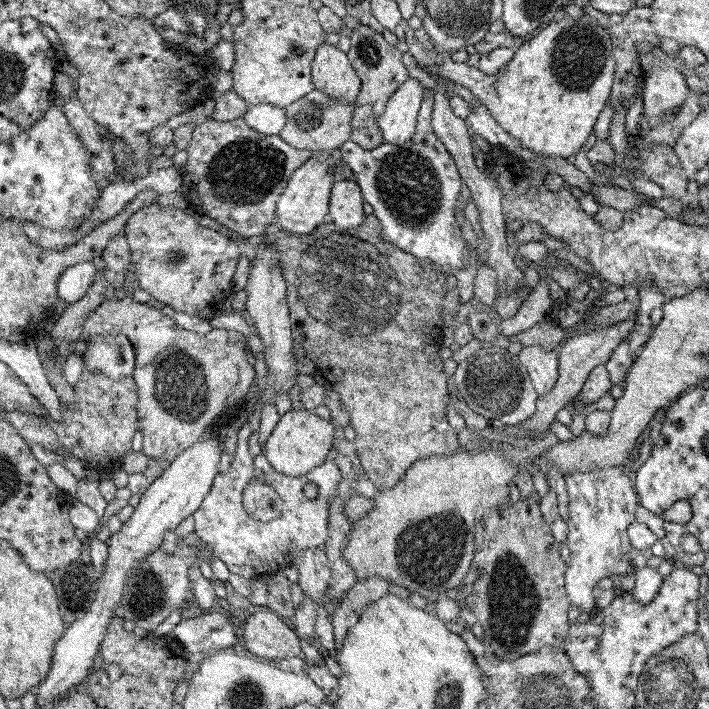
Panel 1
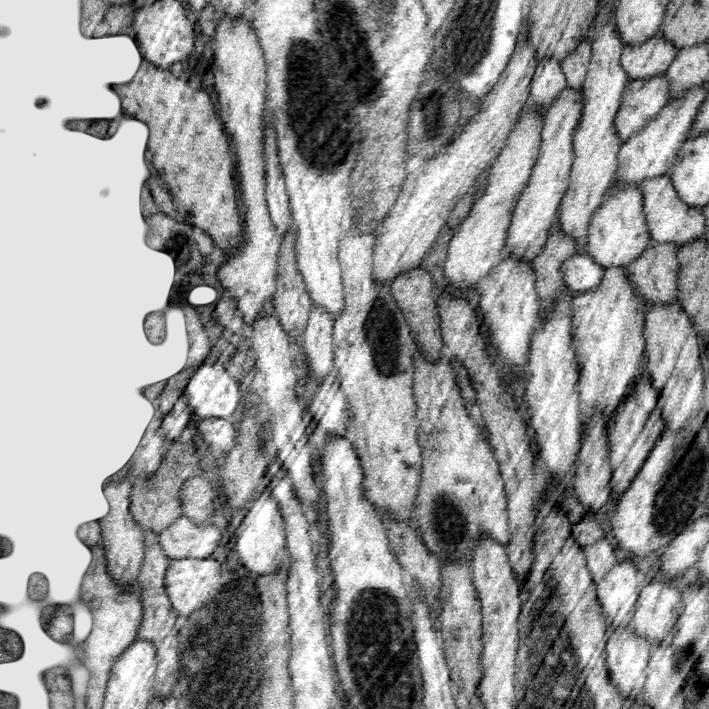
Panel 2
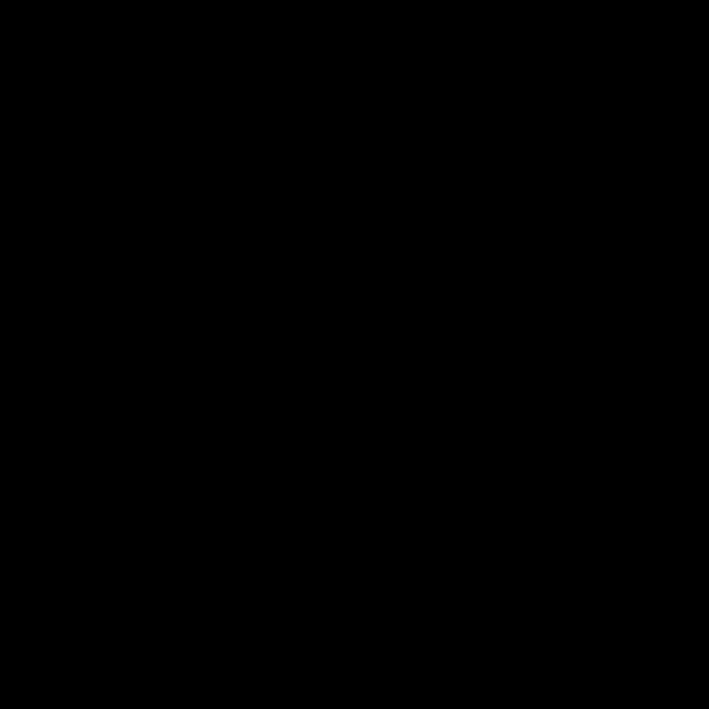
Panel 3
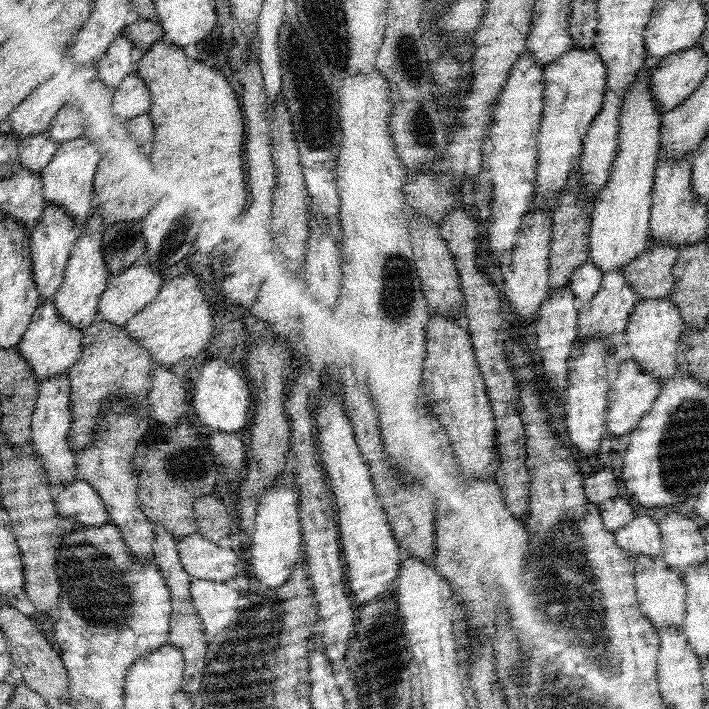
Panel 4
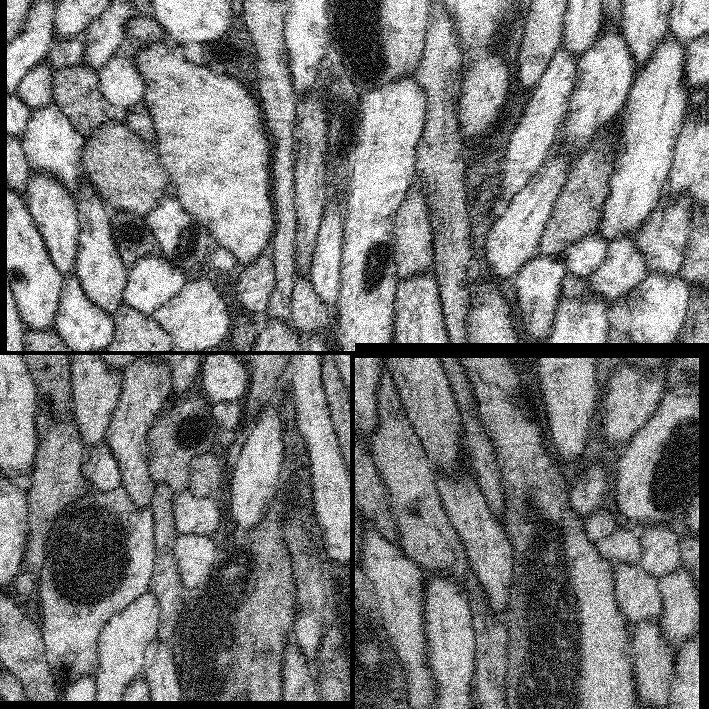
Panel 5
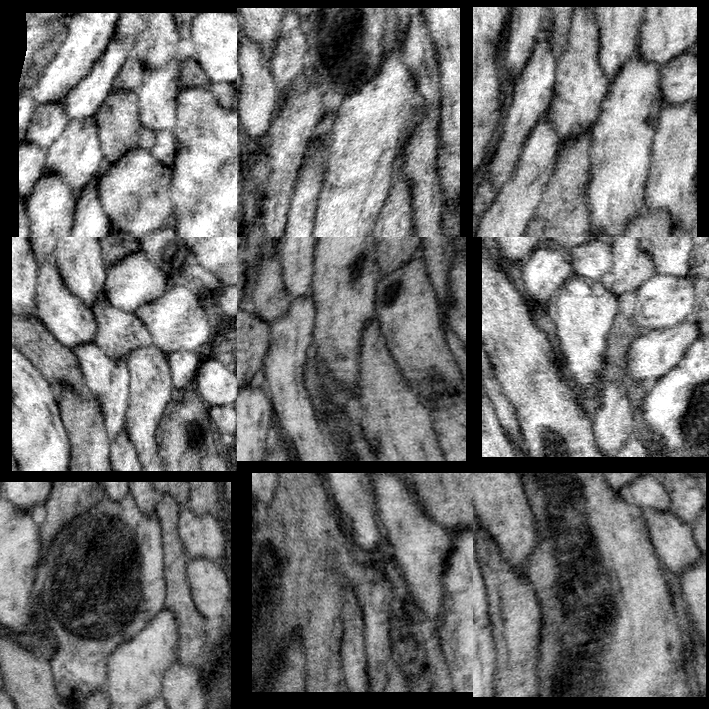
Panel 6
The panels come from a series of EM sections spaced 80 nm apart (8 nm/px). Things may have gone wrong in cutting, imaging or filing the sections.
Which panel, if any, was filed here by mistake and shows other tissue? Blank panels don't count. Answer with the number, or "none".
1

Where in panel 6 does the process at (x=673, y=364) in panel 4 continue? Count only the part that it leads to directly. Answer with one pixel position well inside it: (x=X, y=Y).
(x=665, y=299)

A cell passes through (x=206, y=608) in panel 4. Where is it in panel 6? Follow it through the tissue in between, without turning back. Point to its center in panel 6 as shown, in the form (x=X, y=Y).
(x=210, y=587)

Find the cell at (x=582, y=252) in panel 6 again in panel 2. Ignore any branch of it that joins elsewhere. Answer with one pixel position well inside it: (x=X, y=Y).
(x=582, y=273)

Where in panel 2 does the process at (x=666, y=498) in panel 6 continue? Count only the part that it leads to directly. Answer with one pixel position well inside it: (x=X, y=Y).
(x=618, y=590)

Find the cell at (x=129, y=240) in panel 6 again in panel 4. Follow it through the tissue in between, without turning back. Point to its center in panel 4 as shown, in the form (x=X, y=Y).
(x=124, y=242)

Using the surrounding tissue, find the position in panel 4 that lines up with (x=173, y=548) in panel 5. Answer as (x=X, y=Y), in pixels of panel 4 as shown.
(x=193, y=586)

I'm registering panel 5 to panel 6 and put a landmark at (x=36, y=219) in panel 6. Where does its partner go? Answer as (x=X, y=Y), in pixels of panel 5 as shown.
(x=38, y=196)

